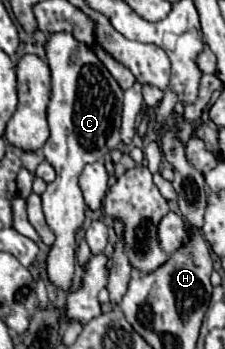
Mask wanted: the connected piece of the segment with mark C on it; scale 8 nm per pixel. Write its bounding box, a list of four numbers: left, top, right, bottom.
[41,33,123,291]

